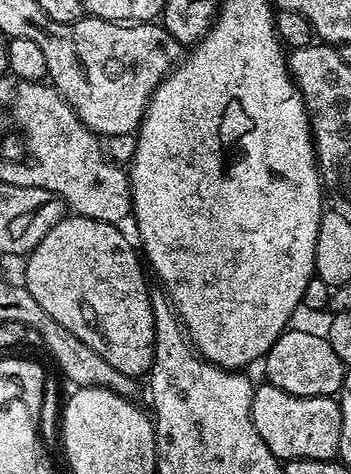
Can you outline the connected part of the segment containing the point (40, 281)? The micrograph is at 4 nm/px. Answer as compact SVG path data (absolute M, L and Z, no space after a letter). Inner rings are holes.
M67 215L55 223L55 227L51 227L51 231L47 231L47 235L43 235L40 243L24 258L23 284L27 291L31 291L31 299L35 299L35 303L39 303L39 307L43 307L43 311L55 319L55 323L63 323L71 335L79 335L79 339L83 339L91 351L103 355L103 359L107 359L115 371L141 379L153 366L153 298L151 288L145 282L146 270L142 258L134 242L129 242L119 230L117 225L103 223L99 219Z

